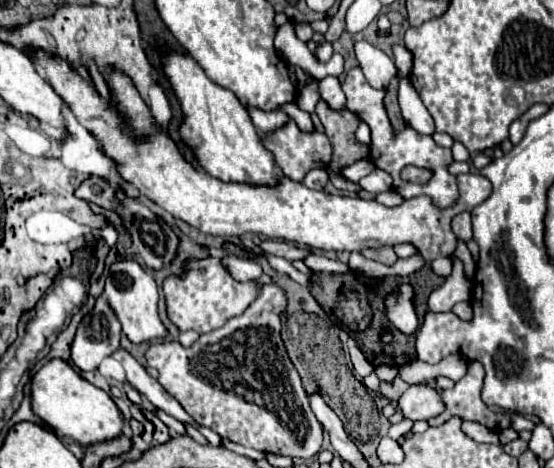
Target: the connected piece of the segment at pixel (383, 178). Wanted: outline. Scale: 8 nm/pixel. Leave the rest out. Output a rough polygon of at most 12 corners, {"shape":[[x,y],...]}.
{"shape":[[375,168],[361,178],[363,190],[379,194],[391,188],[391,176]]}

